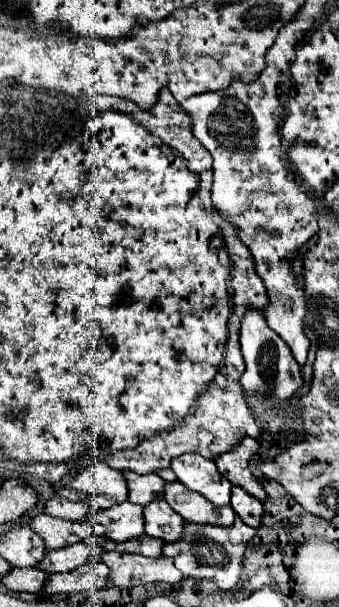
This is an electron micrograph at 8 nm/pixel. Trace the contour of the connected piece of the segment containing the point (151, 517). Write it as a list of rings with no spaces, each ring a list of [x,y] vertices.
[[[154,501],[144,507],[144,519],[146,519],[146,535],[164,539],[166,543],[178,541],[184,533],[184,519],[180,513],[174,513],[166,501]]]

